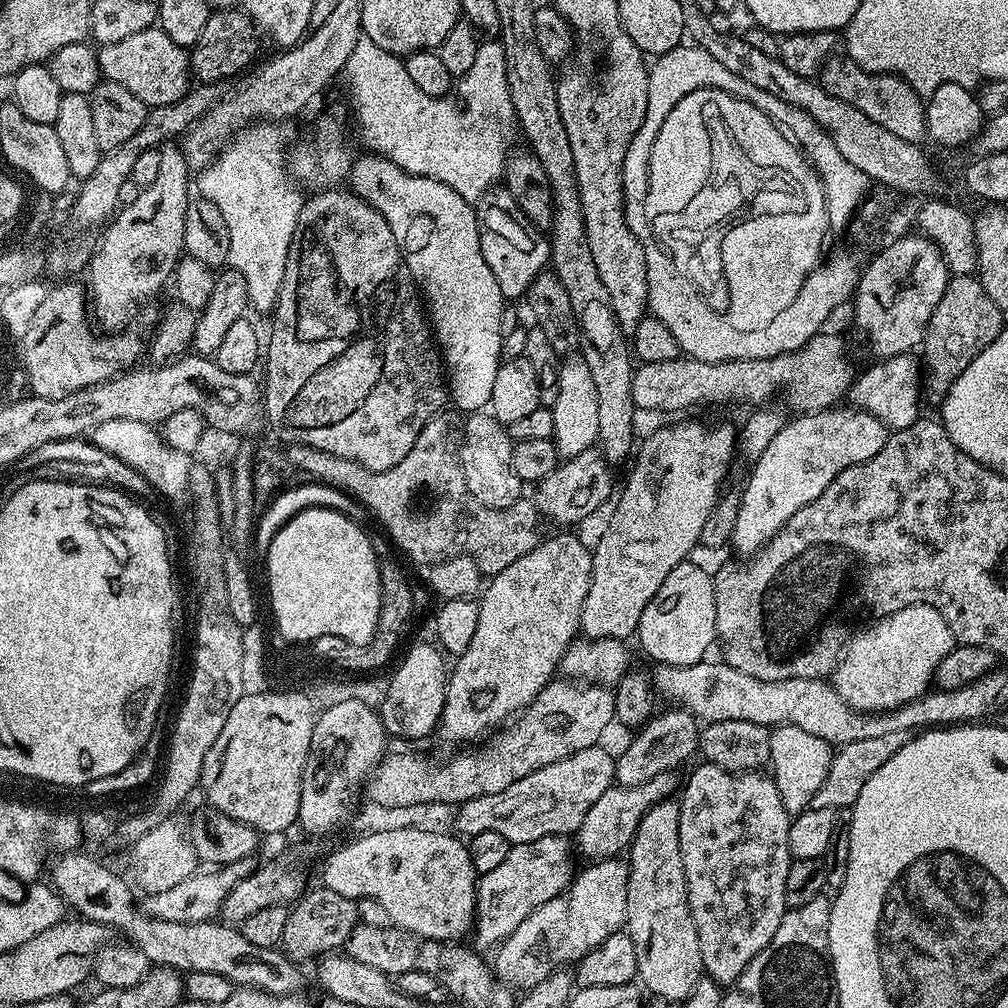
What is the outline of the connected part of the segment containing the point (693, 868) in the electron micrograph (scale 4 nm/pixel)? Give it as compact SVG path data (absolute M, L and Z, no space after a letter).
M700 762L700 765L693 770L688 776L688 781L683 781L682 791L678 796L678 803L680 806L680 821L678 822L678 846L682 850L682 866L684 867L684 873L686 874L686 886L688 887L688 905L690 906L690 914L694 918L694 926L698 930L698 950L702 954L702 966L707 976L714 982L718 982L721 986L731 986L735 980L742 974L742 970L746 970L746 966L750 966L750 962L755 958L761 950L770 942L770 938L774 938L774 934L778 930L780 925L780 920L784 917L786 911L786 874L790 870L793 859L790 854L790 846L788 845L788 825L790 823L790 817L786 806L782 806L782 798L778 794L778 786L774 781L772 781L771 775L765 774L763 771L753 771L753 772L724 772L718 766L711 764L709 762Z

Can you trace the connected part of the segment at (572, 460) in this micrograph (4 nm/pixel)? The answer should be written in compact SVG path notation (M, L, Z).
M593 446L582 450L582 454L577 456L569 456L563 462L556 465L555 470L546 478L542 478L535 485L534 503L536 511L540 513L541 517L553 520L556 524L580 524L587 516L592 516L608 499L611 501L614 496L614 488L612 492L612 472L607 460L604 459L603 452L599 447Z

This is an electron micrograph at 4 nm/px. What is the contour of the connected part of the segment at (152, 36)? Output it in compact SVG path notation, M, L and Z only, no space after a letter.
M159 26L138 30L138 34L122 38L122 42L103 45L96 57L101 77L118 82L118 86L126 86L126 90L130 90L130 94L148 105L149 109L178 102L190 88L189 53L170 42Z

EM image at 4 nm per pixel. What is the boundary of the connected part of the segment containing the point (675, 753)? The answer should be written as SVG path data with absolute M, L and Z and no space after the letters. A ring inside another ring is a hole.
M672 706L669 712L661 711L655 715L647 724L643 725L635 733L636 736L624 748L624 753L616 756L616 778L615 783L621 788L629 788L630 786L642 786L646 782L650 782L650 778L658 778L658 774L670 772L679 769L679 764L684 764L692 755L696 756L699 749L699 738L701 725L691 712L680 706Z

